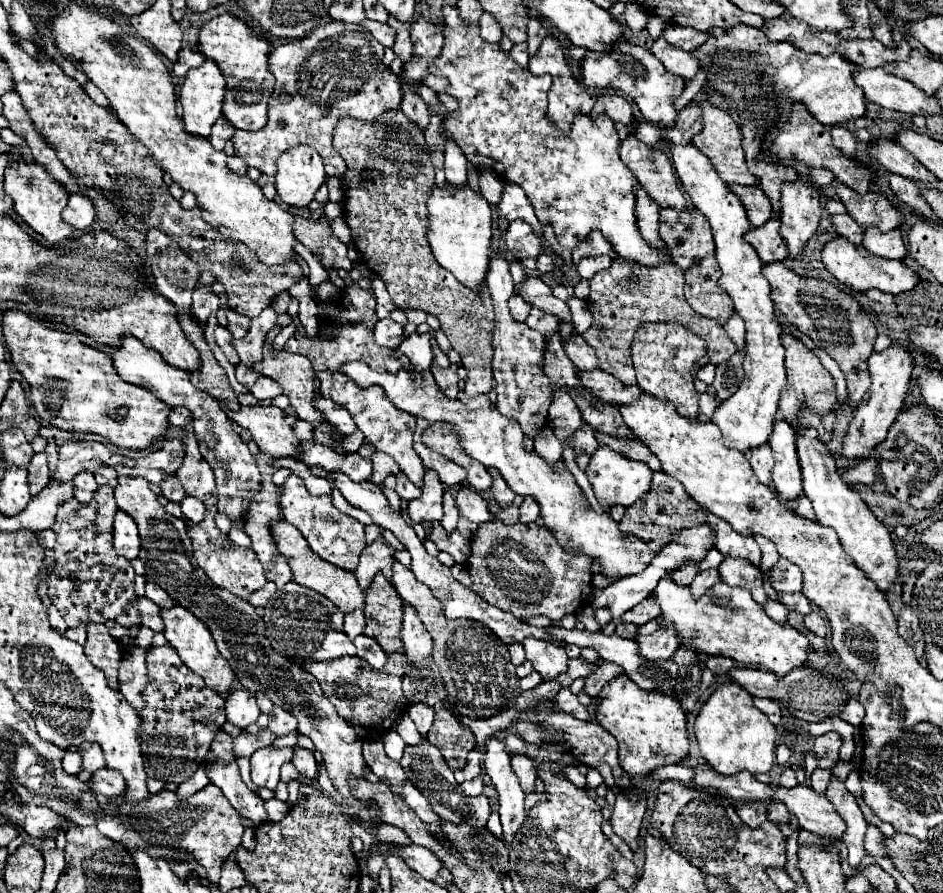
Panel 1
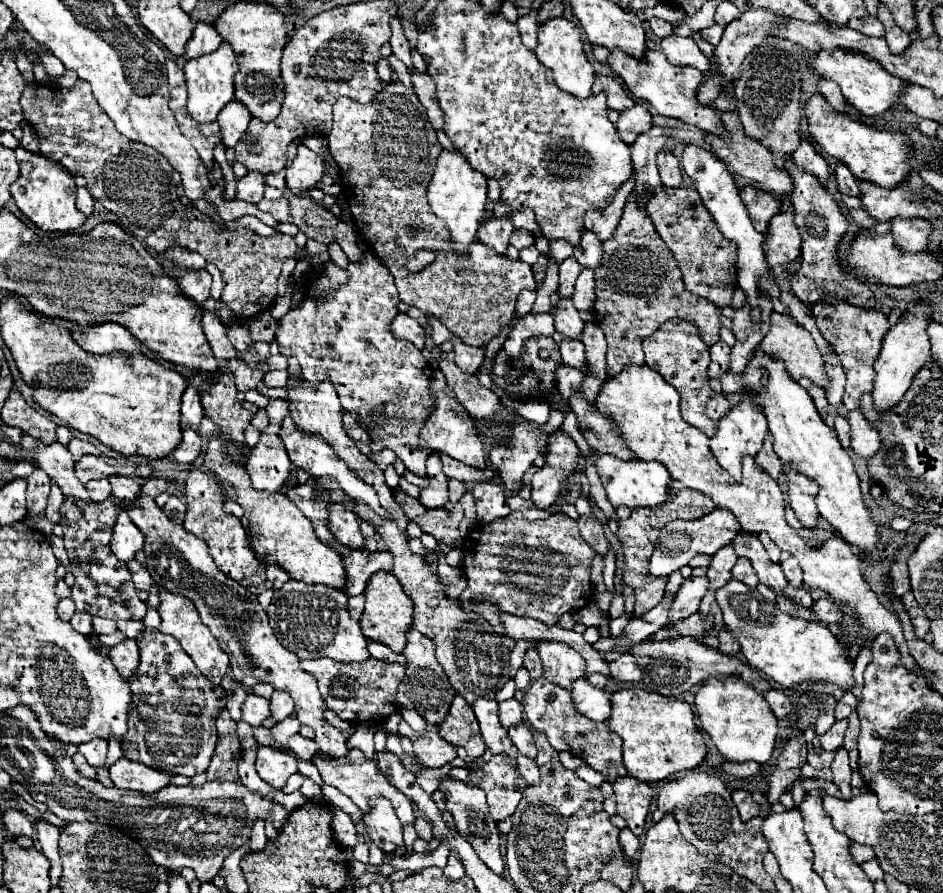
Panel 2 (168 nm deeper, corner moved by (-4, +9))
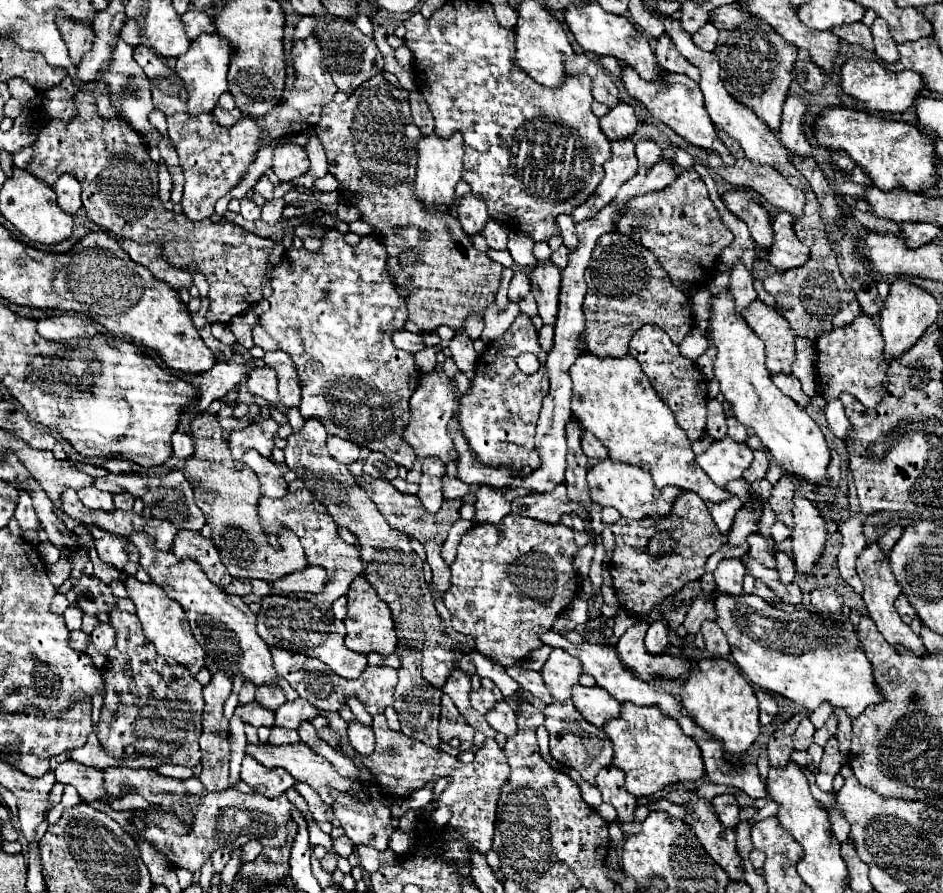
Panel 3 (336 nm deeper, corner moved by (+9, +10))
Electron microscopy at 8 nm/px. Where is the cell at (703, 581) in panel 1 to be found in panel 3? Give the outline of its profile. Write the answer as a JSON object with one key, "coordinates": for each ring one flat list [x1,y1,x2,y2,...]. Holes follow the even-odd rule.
{"coordinates":[[657,621,649,627,645,637,645,649,651,655,661,655,667,649,667,625,663,621]]}

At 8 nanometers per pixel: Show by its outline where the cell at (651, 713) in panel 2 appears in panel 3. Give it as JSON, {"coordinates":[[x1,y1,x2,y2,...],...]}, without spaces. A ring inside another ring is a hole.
{"coordinates":[[623,703,621,705,621,717,609,721,605,725,605,733,613,741,613,747,615,747,613,763,617,763,617,767,625,771,627,789,635,797,653,795,667,785,679,785,679,783,687,783,687,781,699,783,703,779,705,769,703,769,703,759,701,759,701,751,699,751,697,743,681,731,677,721,665,717,657,707,637,707,633,703]]}

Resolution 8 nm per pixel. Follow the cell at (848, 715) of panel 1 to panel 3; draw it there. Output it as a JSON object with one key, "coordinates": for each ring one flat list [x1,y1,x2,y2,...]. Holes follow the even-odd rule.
{"coordinates":[[819,705,811,715,809,715,809,719,811,719,811,723,819,729,819,727,823,727,825,725,825,721,827,721,827,717,833,713,833,707,831,705]]}

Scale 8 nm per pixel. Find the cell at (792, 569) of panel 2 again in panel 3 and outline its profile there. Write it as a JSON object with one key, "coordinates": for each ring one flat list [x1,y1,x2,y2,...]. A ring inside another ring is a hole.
{"coordinates":[[783,551,777,553,777,571,779,571,783,583,793,581,793,577,795,577,795,561,793,561,793,557,789,553,783,553]]}

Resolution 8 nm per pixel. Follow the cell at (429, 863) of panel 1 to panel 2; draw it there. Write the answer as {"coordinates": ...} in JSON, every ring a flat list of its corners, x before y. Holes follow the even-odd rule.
{"coordinates":[[374,798,370,806,370,814,364,814,368,836,378,844,382,852,396,852,398,848,404,848,402,824,398,822,398,816,390,802,386,802,384,798]]}

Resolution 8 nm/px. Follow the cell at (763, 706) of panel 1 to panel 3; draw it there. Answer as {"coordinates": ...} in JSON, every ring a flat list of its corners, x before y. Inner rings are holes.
{"coordinates":[[757,691,757,699,759,699,759,721,761,721,761,725,767,725,773,721,773,717,777,713,777,703,765,691]]}

